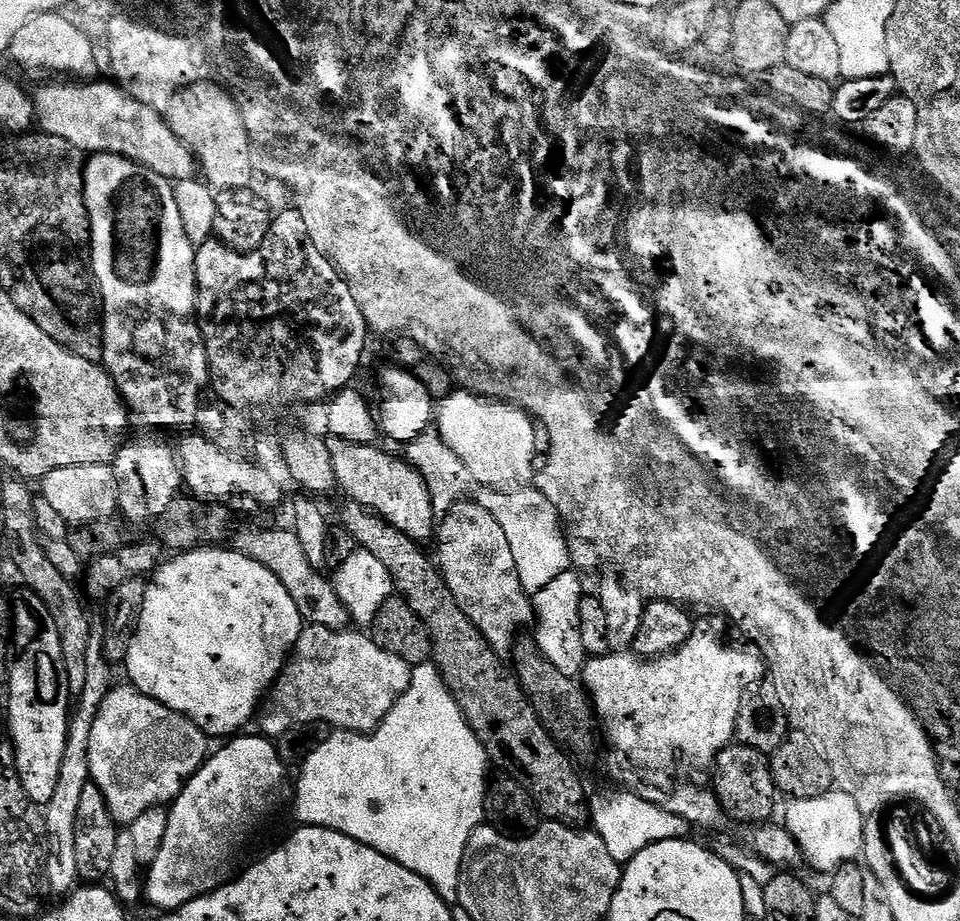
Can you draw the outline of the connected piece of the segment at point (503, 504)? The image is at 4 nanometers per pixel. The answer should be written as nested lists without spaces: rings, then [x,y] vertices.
[[[436,430],[421,433],[415,441],[407,445],[406,451],[408,463],[419,470],[430,490],[432,506],[437,517],[443,518],[455,504],[467,497],[482,505],[485,513],[498,521],[502,530],[506,530],[506,539],[510,541],[514,562],[518,562],[518,574],[522,578],[525,592],[536,593],[553,582],[558,575],[569,571],[570,561],[564,525],[561,524],[554,505],[541,492],[536,491],[535,487],[529,486],[519,490],[488,488],[482,482],[478,482],[474,474],[470,474],[470,470],[466,470],[462,458],[458,458],[458,454],[454,454],[454,450],[446,446],[446,442]]]

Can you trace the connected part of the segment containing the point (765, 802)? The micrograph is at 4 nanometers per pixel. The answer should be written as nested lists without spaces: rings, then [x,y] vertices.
[[[733,742],[716,756],[715,772],[714,791],[729,821],[737,820],[740,824],[748,824],[747,826],[759,826],[775,817],[772,815],[776,812],[778,793],[771,761],[767,755],[752,747]]]

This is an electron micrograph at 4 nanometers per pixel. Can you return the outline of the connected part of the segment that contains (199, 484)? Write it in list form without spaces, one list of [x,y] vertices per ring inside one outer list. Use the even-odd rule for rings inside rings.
[[[188,434],[184,441],[181,442],[180,448],[178,447],[178,459],[180,461],[180,471],[182,473],[183,483],[186,485],[187,491],[191,493],[191,495],[199,496],[203,499],[210,500],[213,502],[223,501],[225,498],[232,498],[228,496],[245,496],[248,500],[253,500],[256,504],[261,504],[264,508],[272,508],[276,503],[279,502],[280,499],[284,496],[284,488],[282,485],[276,481],[276,476],[272,472],[267,472],[264,468],[259,468],[259,463],[253,462],[251,460],[243,460],[242,458],[234,458],[234,454],[226,454],[219,446],[214,446],[214,442],[210,442],[205,438],[205,436],[201,436],[199,434]]]

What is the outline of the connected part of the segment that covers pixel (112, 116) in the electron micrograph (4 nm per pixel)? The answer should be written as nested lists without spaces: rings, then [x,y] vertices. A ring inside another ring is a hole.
[[[96,78],[93,84],[44,84],[34,92],[38,124],[45,132],[66,138],[85,154],[105,152],[133,160],[170,181],[191,180],[197,175],[196,157],[174,134],[159,111],[136,101],[116,82]]]

